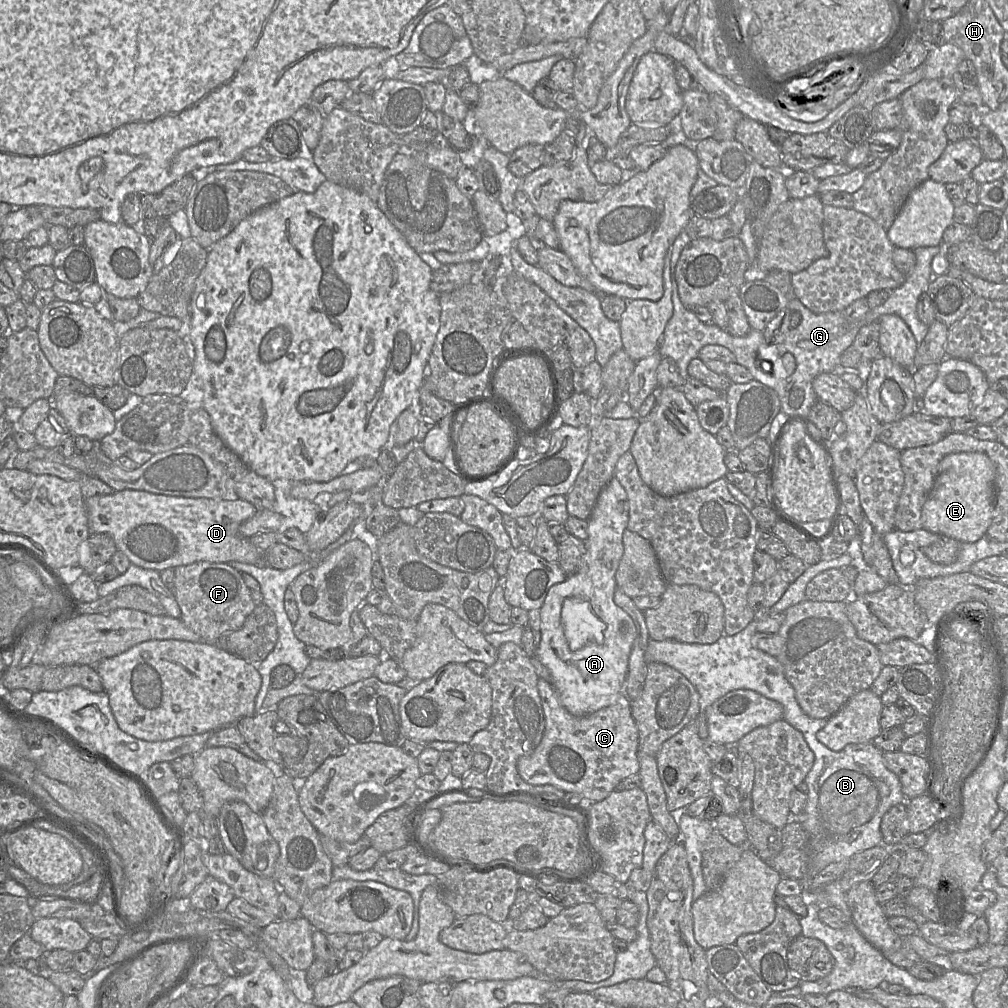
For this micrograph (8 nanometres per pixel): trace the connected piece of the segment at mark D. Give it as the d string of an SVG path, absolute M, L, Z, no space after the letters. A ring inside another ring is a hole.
M125 489L108 495L96 495L85 499L90 533L109 534L118 550L122 551L136 566L161 572L168 568L190 565L195 562L214 563L243 562L257 565L263 553L243 537L239 528L243 522L257 513L253 504L229 493L221 499L188 498L154 494L142 490Z

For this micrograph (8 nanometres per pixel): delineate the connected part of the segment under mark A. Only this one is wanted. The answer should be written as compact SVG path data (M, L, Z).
M616 477L602 489L588 518L586 553L579 570L562 582L553 585L536 615L541 631L541 641L536 651L537 658L551 674L551 684L561 704L575 716L586 716L616 702L623 693L629 656L637 628L632 618L614 602L617 588L616 571L623 556L623 532L629 519L629 501L626 490Z

